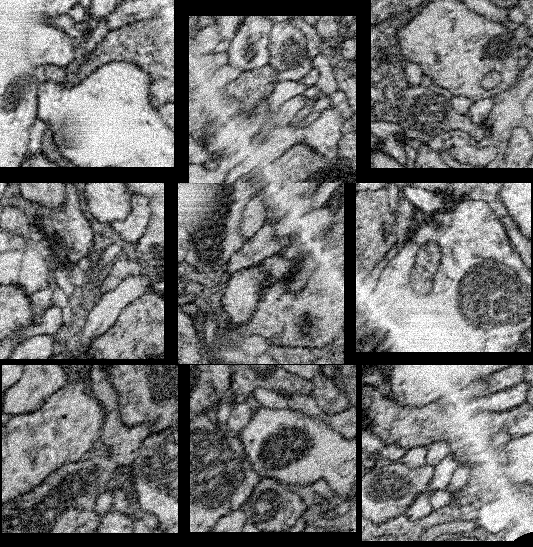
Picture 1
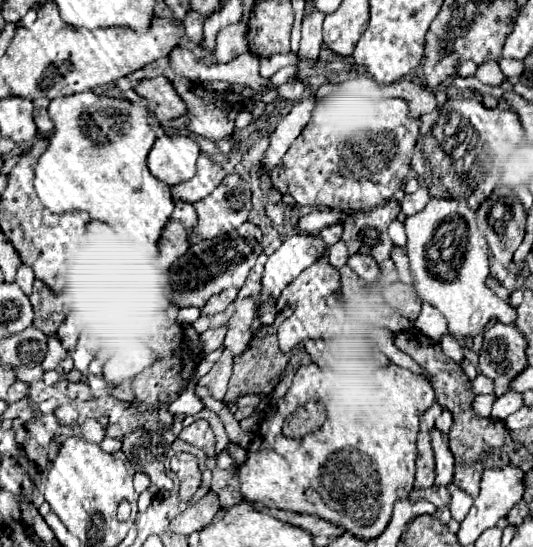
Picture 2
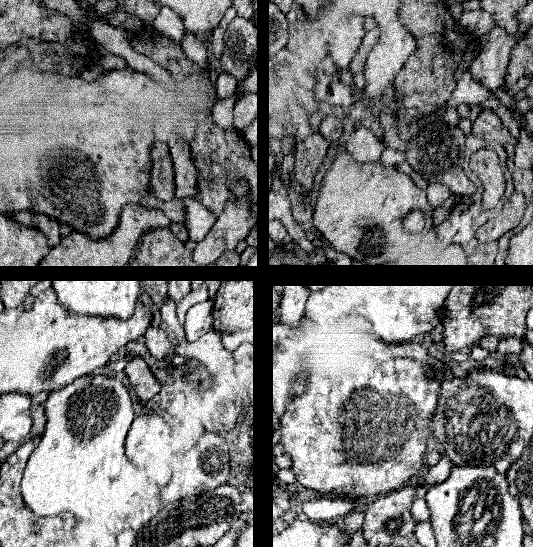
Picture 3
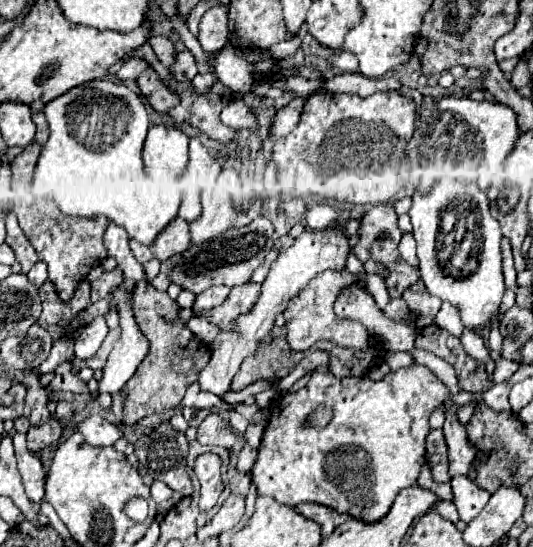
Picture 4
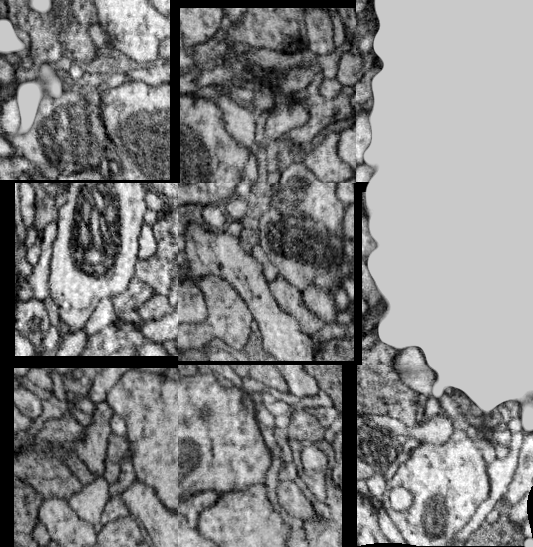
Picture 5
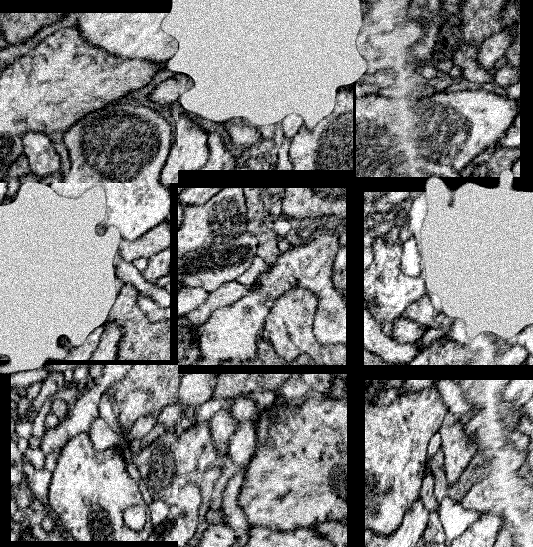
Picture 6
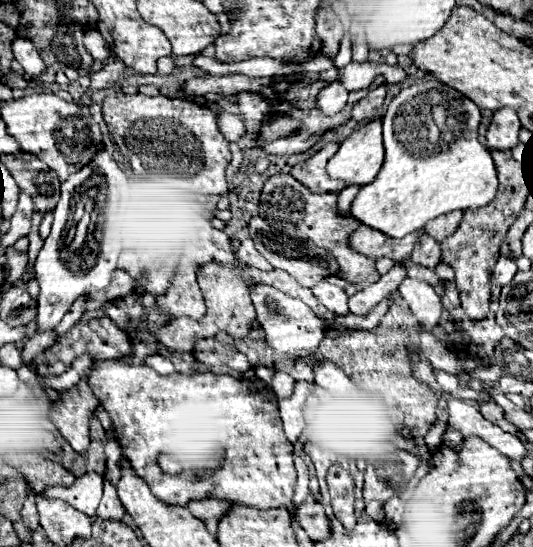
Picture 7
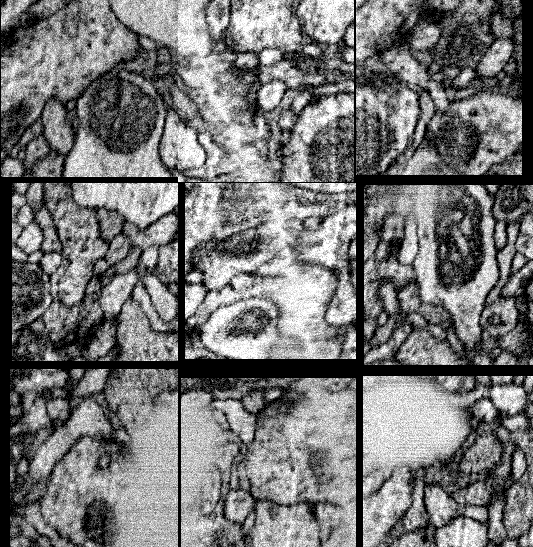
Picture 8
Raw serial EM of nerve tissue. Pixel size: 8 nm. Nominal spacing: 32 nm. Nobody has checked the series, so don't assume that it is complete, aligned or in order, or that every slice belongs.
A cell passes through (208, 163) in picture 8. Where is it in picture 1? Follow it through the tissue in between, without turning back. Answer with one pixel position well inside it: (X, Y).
(129, 232)

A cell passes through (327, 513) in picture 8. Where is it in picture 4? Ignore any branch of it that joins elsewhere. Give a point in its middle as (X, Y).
(329, 519)

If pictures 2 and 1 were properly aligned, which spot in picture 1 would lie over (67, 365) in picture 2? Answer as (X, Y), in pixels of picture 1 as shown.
(314, 78)

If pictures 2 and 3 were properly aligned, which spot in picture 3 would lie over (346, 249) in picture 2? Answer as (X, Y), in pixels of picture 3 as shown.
(367, 541)

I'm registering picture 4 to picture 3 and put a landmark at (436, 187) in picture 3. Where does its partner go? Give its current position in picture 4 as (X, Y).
(159, 483)

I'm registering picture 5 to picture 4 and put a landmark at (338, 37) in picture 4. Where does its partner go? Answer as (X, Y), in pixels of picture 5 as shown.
(189, 35)

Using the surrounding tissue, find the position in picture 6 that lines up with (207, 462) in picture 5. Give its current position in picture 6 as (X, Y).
(325, 494)

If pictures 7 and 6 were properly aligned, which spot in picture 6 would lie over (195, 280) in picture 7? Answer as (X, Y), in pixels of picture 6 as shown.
(318, 307)

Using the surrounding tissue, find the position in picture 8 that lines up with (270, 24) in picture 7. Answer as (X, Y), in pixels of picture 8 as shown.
(262, 14)

